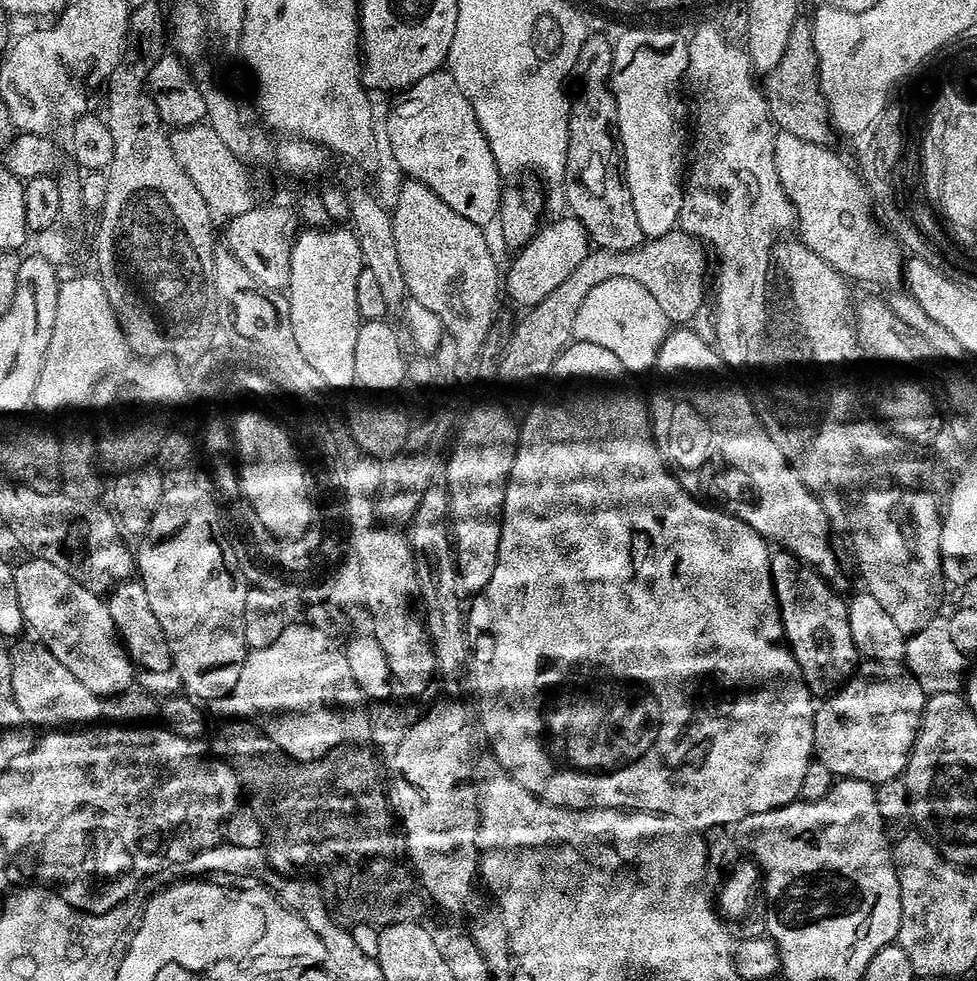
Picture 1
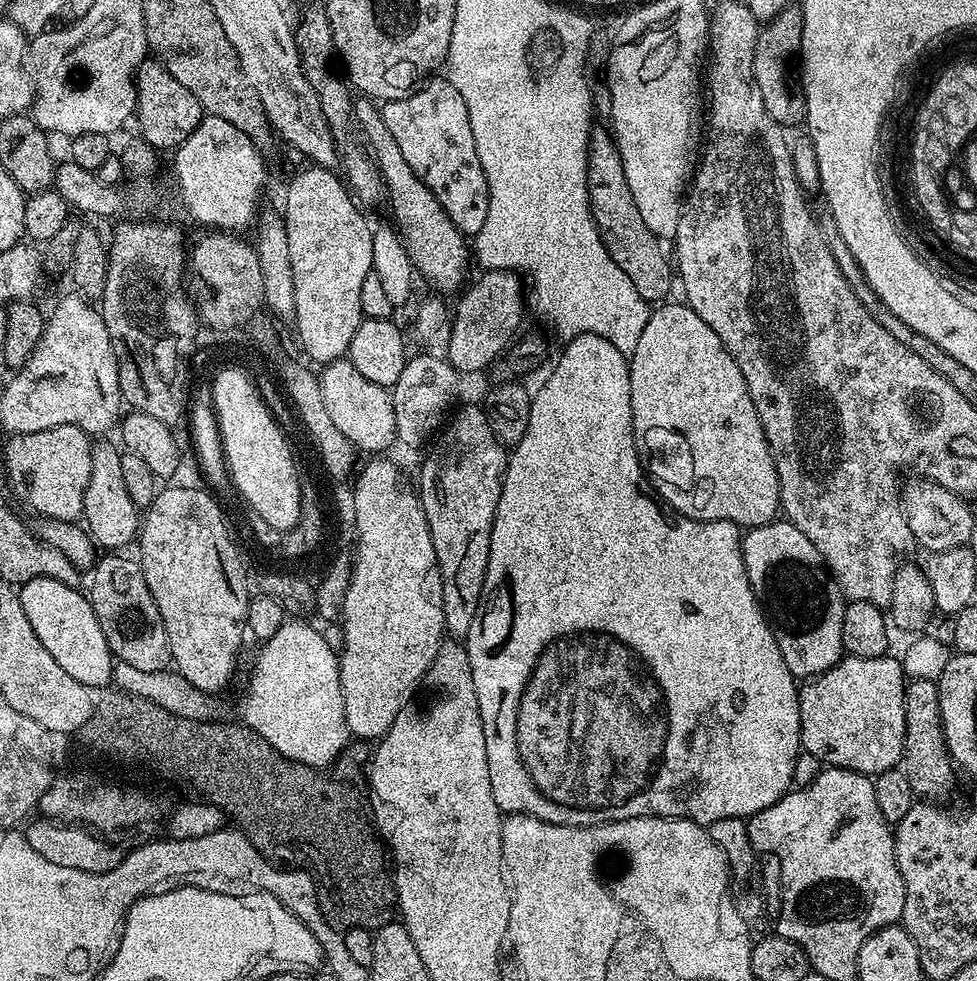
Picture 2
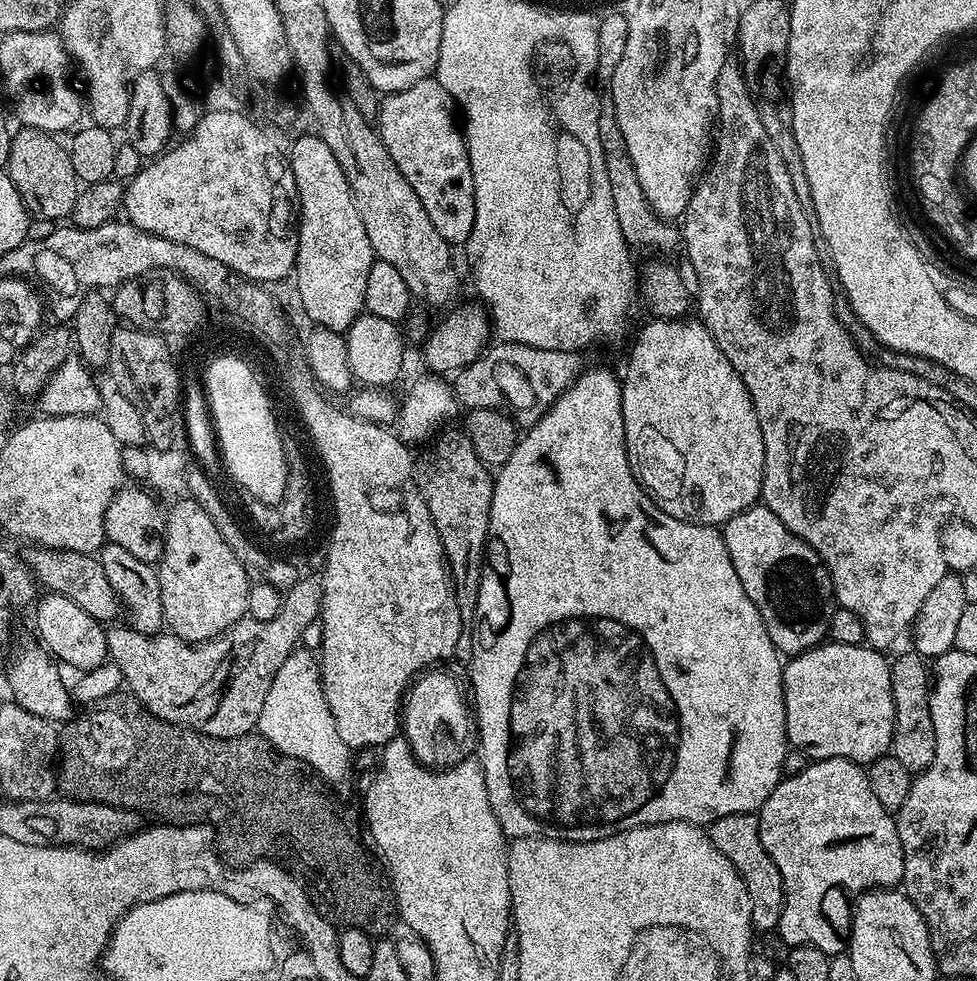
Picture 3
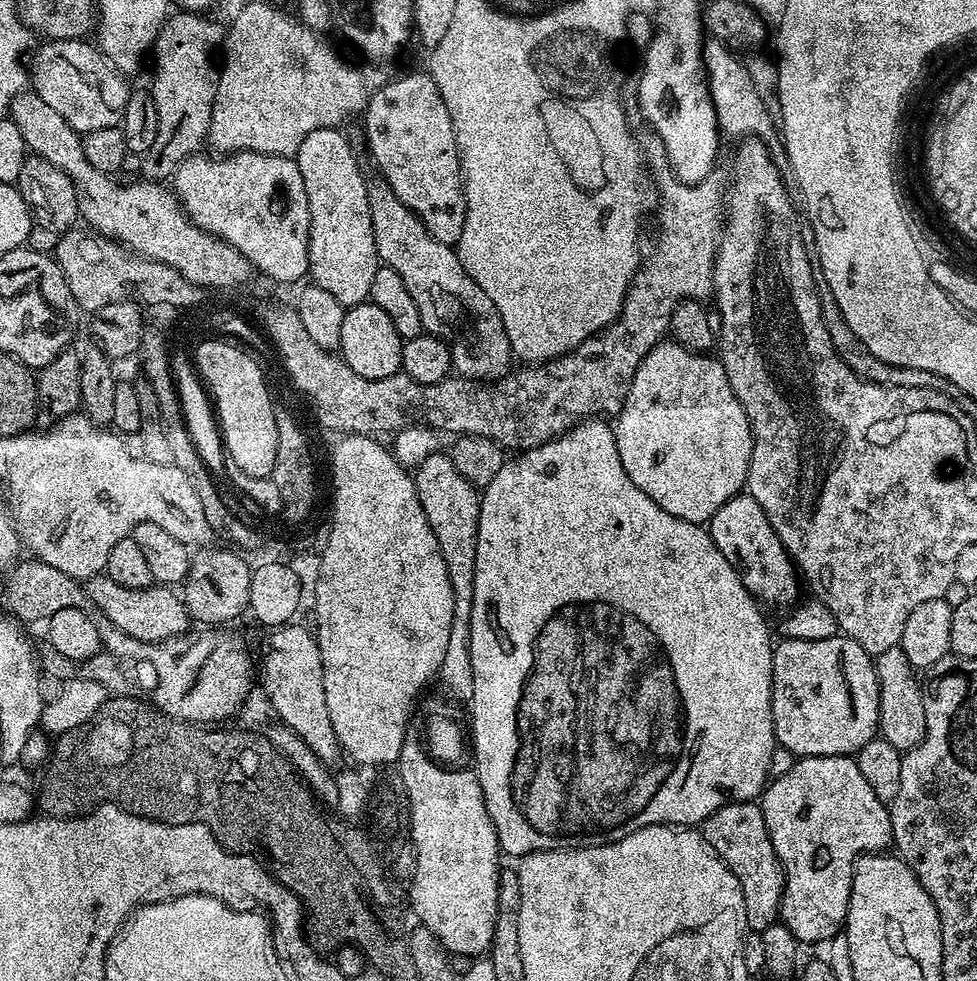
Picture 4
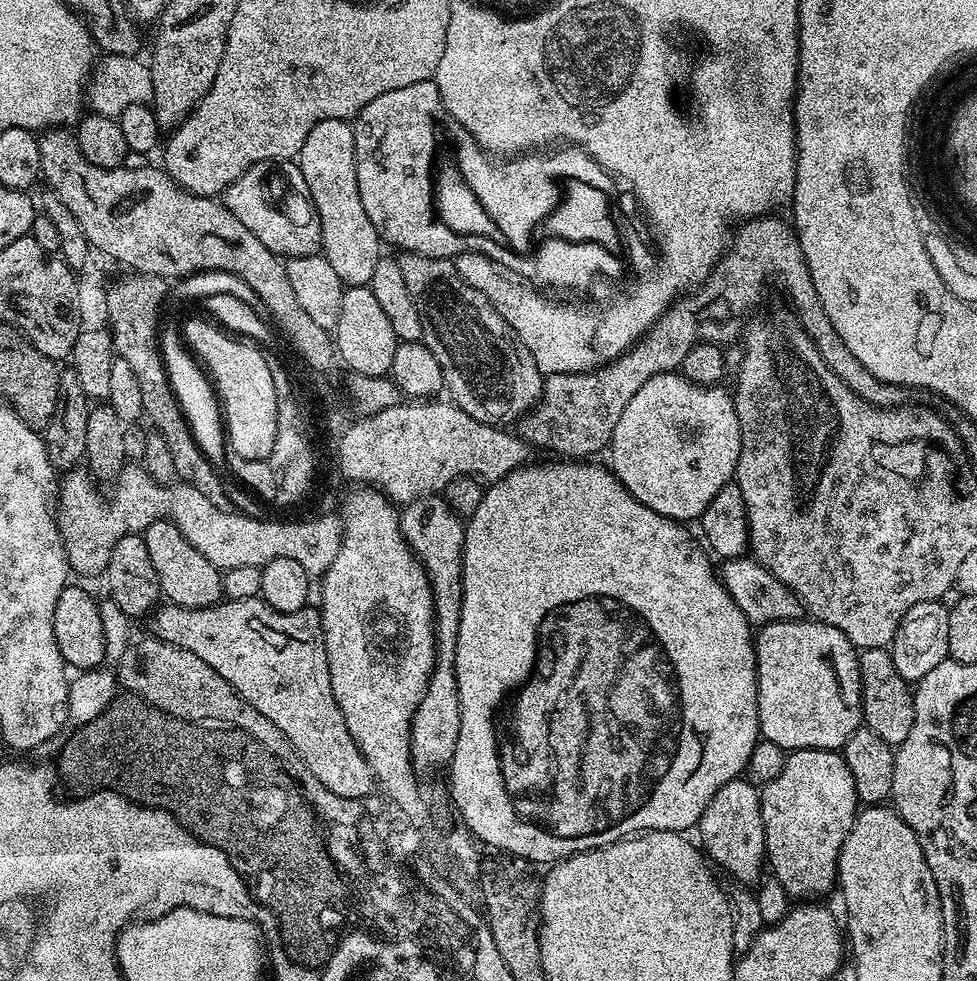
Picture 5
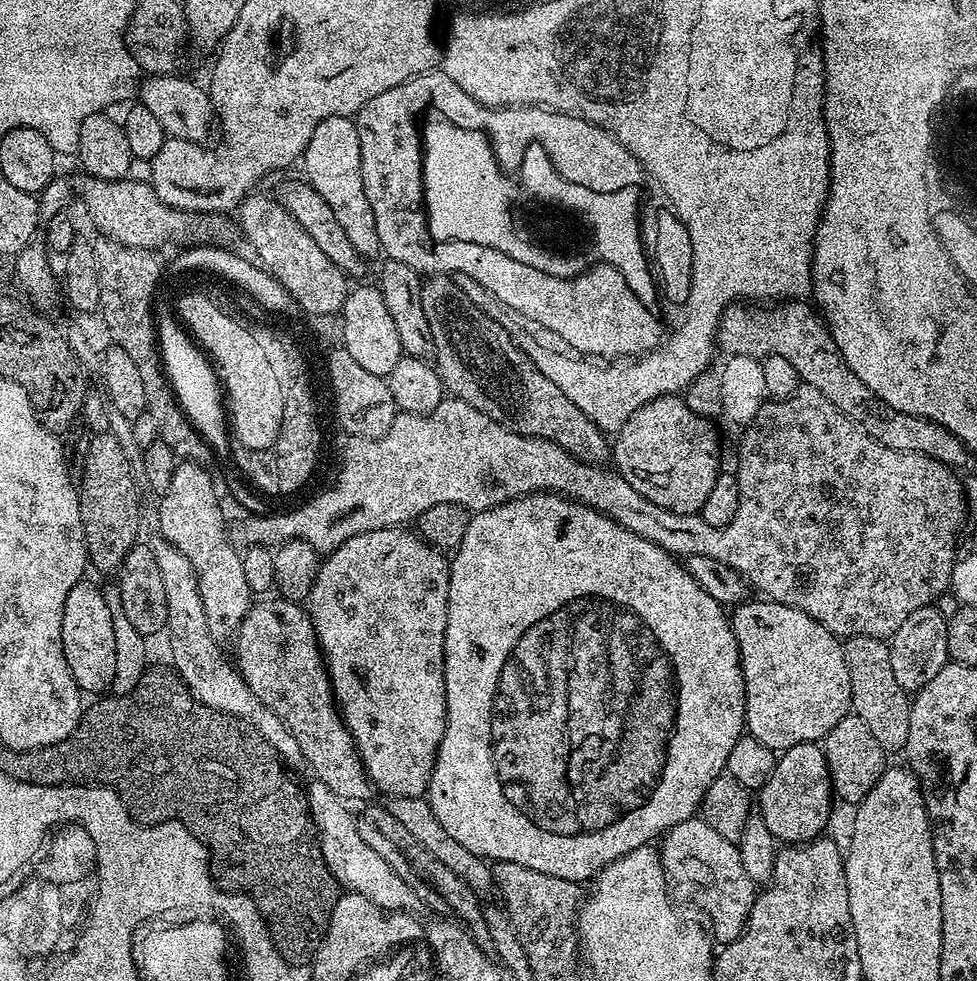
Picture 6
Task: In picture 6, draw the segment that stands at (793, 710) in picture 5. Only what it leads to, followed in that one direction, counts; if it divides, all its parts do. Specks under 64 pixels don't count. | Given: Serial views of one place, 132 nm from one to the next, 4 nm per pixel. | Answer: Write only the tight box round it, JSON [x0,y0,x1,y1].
[730,598,852,754]

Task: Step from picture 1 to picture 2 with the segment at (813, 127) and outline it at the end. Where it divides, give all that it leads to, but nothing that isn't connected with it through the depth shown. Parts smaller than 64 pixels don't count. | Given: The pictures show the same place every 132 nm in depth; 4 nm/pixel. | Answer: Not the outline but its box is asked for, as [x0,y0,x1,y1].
[752,2,804,126]

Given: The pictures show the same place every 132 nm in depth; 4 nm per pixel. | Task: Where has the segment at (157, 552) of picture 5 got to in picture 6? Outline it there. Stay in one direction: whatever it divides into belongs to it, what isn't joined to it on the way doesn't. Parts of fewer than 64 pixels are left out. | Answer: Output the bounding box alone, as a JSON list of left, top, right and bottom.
[159,463,254,637]

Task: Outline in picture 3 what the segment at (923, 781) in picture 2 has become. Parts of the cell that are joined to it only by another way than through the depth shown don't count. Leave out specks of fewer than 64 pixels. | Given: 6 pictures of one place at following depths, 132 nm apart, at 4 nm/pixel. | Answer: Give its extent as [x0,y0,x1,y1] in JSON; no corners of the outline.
[890,650,934,774]

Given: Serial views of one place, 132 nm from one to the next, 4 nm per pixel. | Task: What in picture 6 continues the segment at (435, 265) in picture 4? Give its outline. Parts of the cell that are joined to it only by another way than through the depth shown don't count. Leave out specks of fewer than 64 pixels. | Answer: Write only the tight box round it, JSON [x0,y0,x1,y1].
[420,275,610,465]

